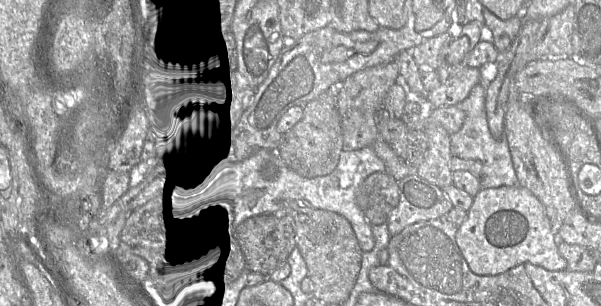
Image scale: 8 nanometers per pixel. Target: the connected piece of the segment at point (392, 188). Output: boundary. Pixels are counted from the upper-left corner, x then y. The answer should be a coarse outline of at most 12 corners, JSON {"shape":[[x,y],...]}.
{"shape":[[372,172],[355,199],[371,225],[387,223],[398,182]]}

